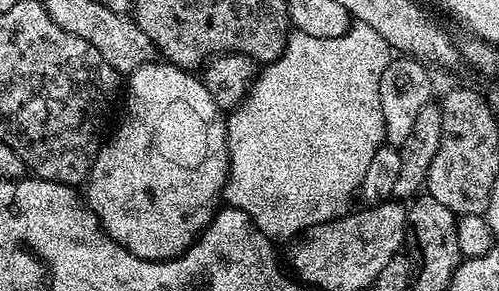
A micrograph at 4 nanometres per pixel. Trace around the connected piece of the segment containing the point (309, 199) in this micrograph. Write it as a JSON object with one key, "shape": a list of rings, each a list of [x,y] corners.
{"shape":[[[353,24],[338,38],[290,33],[281,57],[258,73],[248,96],[228,115],[229,173],[223,187],[224,201],[226,198],[230,207],[247,212],[254,224],[274,240],[296,239],[314,226],[350,213],[353,193],[360,191],[377,150],[385,142],[379,80],[390,61],[391,47],[375,28]]]}

